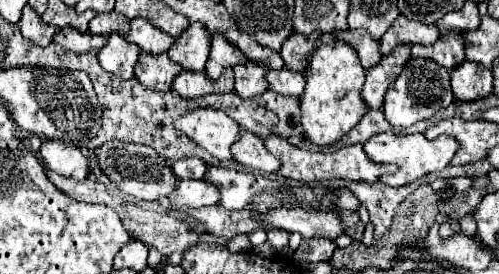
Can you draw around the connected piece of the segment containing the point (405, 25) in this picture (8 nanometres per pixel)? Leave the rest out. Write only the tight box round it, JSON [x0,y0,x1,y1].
[380,16,440,54]

